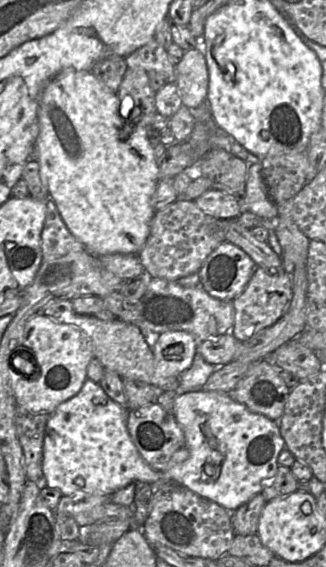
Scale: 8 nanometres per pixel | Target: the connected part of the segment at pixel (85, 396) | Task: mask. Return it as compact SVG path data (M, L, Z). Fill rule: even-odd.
M86 379L81 390L69 400L59 404L49 416L43 440L42 485L58 489L63 496L112 495L130 483L145 482L154 487L170 483L163 481L162 472L150 467L139 454L128 429L128 408L110 399L99 383Z

